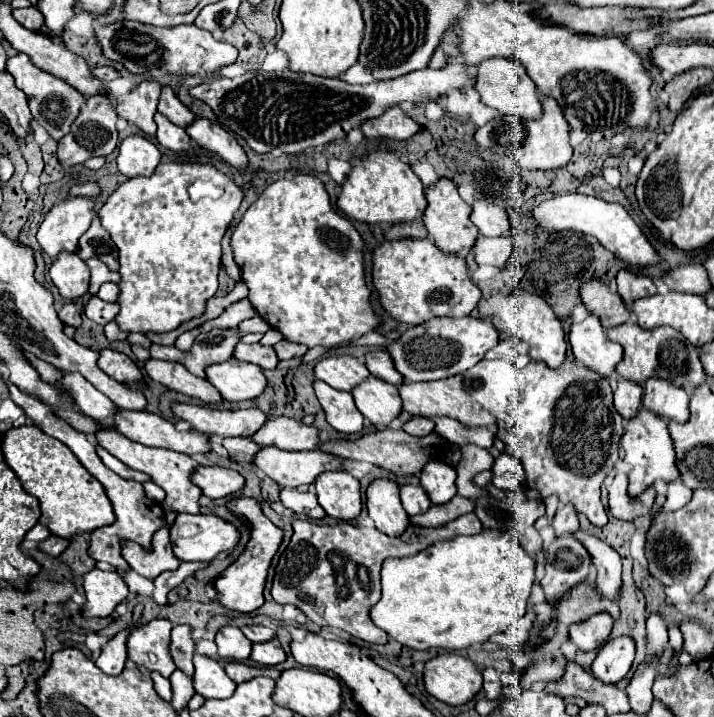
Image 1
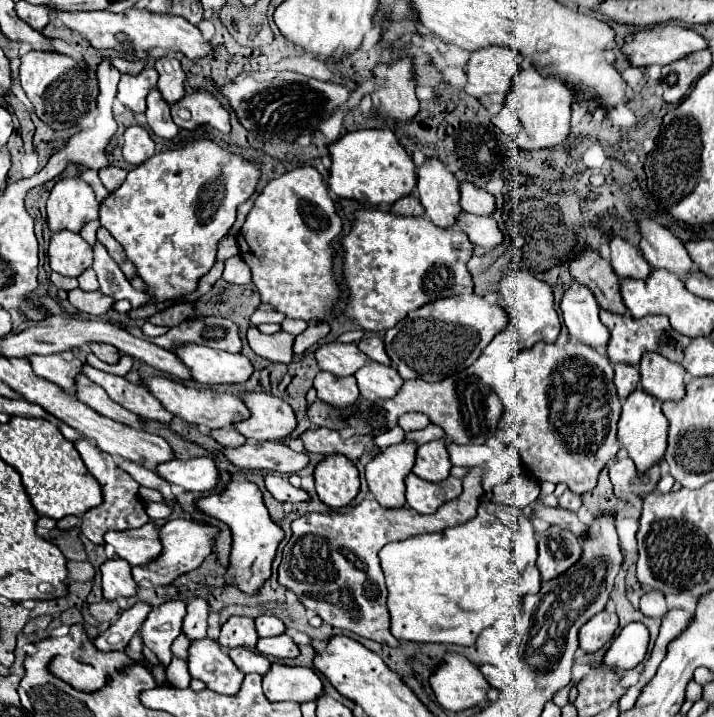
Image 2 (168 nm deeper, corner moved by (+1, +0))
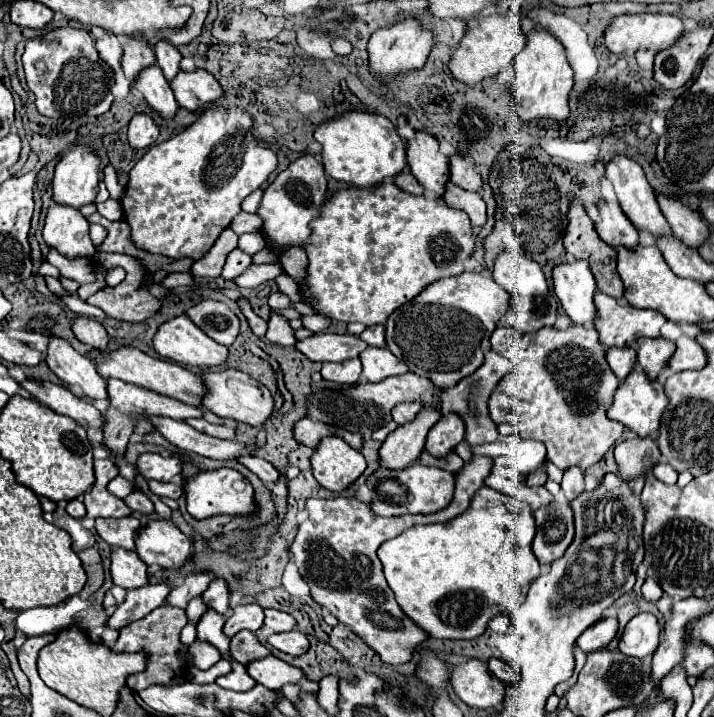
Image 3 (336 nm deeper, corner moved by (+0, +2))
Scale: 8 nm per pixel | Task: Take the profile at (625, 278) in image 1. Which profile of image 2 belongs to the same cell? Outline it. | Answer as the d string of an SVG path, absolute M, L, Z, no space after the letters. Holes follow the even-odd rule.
M613 236L609 240L609 248L611 248L611 264L619 278L647 278L651 274L647 260L627 240Z

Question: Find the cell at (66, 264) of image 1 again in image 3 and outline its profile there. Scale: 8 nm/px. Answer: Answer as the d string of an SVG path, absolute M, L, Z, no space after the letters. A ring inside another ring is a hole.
M54 204L48 210L42 234L46 244L68 260L92 258L96 250L88 236L88 226L88 220L78 210Z

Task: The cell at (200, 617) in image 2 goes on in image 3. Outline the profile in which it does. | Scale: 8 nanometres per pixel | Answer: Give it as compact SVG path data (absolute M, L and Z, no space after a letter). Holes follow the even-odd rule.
M212 580L202 594L206 608L212 608L214 612L218 612L224 618L228 618L232 614L230 606L228 606L228 598L230 598L230 592L228 592L224 580Z

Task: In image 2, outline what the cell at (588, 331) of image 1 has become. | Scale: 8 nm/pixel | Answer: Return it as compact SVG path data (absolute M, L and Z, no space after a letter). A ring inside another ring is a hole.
M573 282L569 290L563 294L559 308L565 326L571 334L571 340L605 350L609 340L609 330L599 320L599 304L591 294L591 290L587 290L579 282Z

